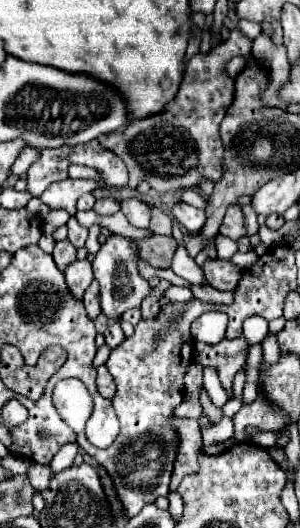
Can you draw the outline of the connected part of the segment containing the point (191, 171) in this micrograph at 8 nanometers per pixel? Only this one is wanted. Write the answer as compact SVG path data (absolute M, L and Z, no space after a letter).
M231 30L231 36L221 42L219 46L211 48L207 54L195 54L191 62L187 64L185 78L181 82L181 88L177 96L165 106L163 112L151 114L145 118L133 118L129 126L125 126L123 132L111 132L105 136L99 136L99 142L119 154L129 154L127 168L129 168L129 186L135 188L141 180L147 180L151 188L157 192L167 192L167 190L181 190L181 188L191 188L197 186L201 178L211 178L217 182L223 174L223 142L219 138L219 124L227 114L227 108L233 102L233 92L235 92L235 80L227 74L225 66L233 56L245 56L251 50L251 40L245 38L239 30Z

